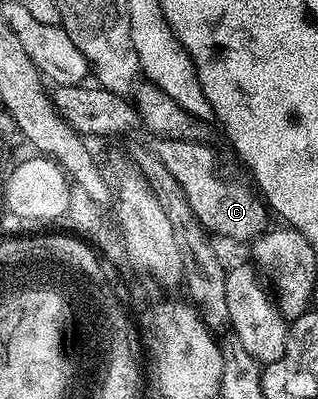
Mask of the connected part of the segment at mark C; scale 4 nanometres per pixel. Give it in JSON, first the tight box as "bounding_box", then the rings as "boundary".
{"bounding_box":[155,138,272,244],"boundary":[[[155,138],[156,150],[160,153],[165,151],[165,167],[180,183],[183,197],[200,225],[219,240],[234,239],[245,244],[266,234],[266,222],[272,219],[272,215],[261,194],[249,182],[241,183],[228,168],[222,167],[217,153],[208,144],[198,142],[194,139],[175,139],[169,140],[166,145],[164,139]]]}

